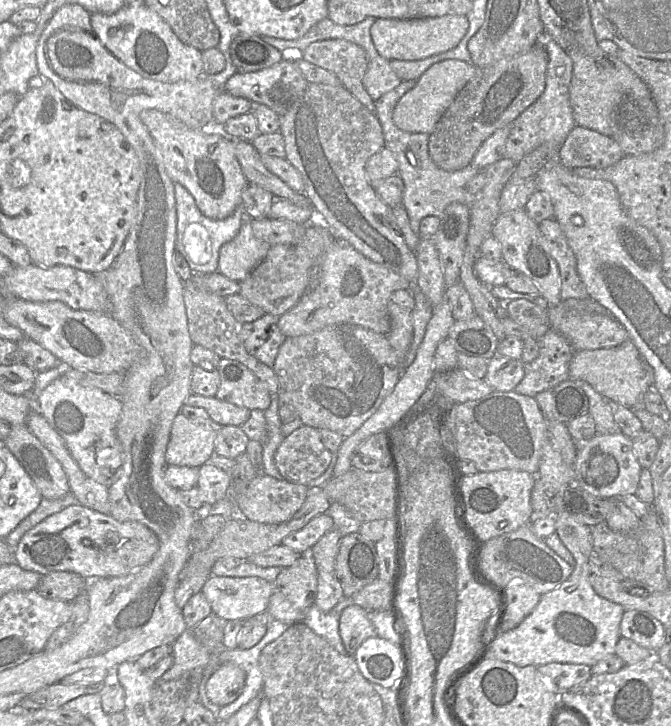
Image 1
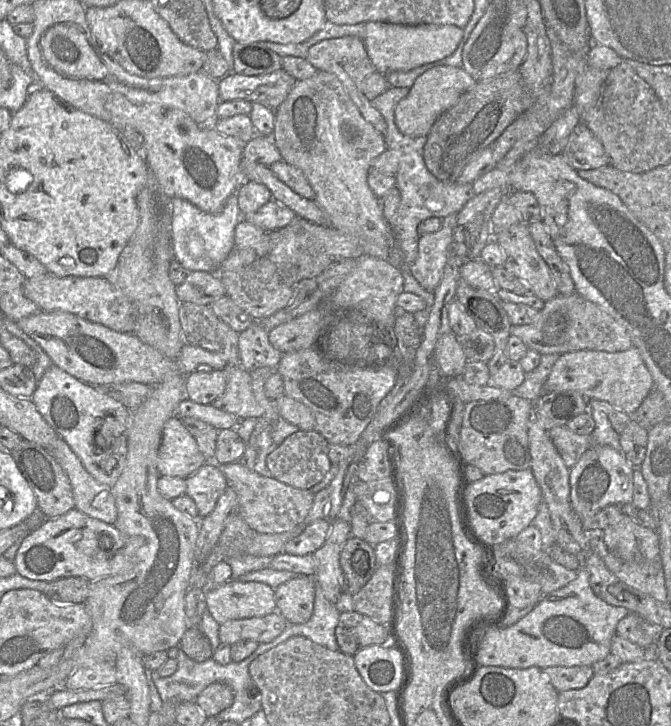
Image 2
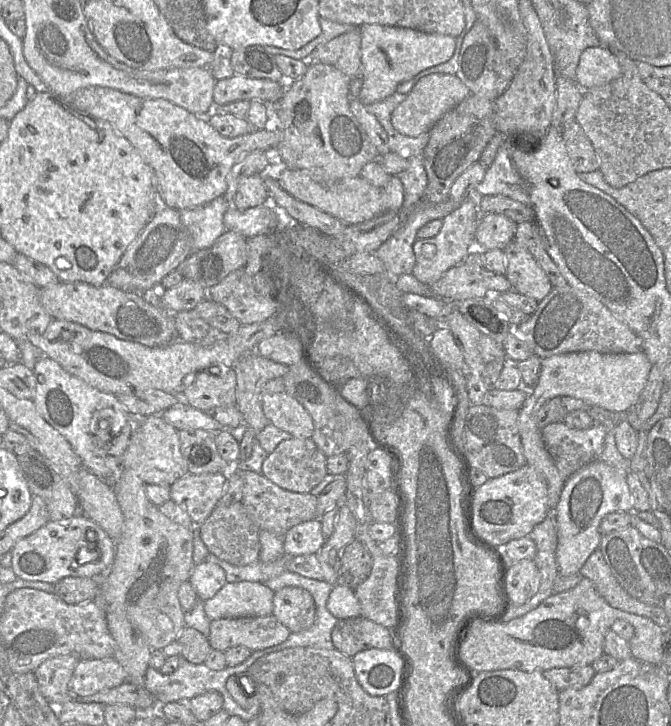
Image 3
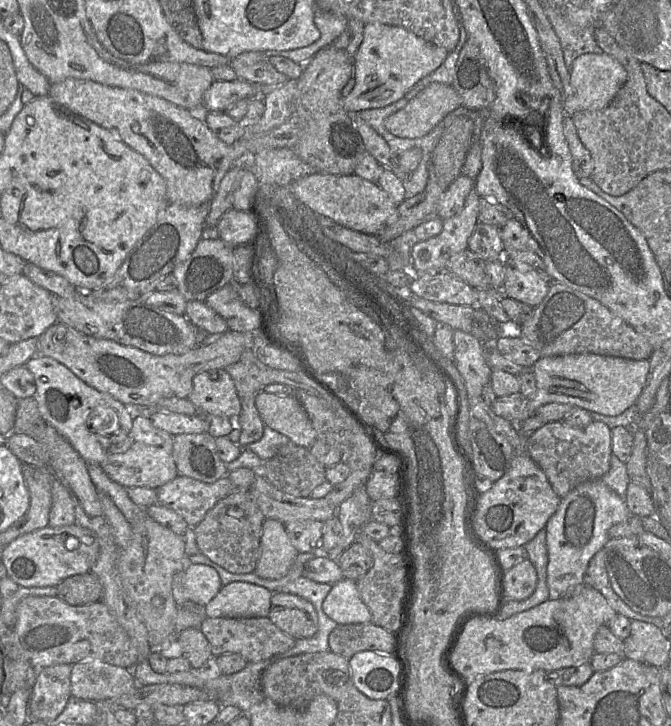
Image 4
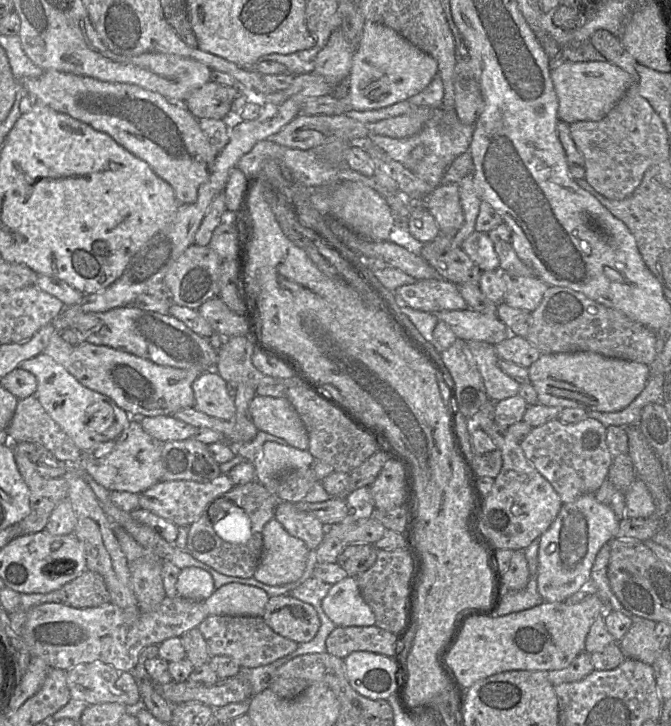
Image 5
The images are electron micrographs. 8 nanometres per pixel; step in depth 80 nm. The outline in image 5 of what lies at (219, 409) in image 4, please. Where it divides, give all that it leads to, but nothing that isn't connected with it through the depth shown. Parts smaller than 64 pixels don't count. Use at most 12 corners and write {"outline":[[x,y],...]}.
{"outline":[[215,370],[192,383],[194,408],[234,420],[233,389]]}

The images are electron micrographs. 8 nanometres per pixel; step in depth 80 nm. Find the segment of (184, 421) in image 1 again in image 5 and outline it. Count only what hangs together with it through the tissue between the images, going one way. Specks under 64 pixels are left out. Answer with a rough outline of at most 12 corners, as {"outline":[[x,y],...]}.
{"outline":[[140,422],[81,452],[78,467],[111,492],[160,481],[162,445]]}

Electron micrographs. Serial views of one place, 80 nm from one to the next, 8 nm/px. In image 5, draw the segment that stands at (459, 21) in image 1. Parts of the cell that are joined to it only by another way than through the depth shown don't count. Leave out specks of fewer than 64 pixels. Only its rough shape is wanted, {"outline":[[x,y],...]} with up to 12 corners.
{"outline":[[366,21],[345,98],[308,98],[300,114],[380,109],[421,92],[438,64]]}

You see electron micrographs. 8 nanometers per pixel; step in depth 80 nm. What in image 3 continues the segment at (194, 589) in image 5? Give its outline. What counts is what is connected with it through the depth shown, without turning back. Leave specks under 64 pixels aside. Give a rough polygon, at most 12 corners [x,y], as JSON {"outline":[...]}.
{"outline":[[194,565],[188,581],[202,602],[227,583],[224,569]]}

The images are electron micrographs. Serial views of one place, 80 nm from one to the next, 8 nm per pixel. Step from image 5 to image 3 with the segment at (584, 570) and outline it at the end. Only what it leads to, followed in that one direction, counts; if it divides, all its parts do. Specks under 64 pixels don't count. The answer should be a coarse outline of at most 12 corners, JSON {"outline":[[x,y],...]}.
{"outline":[[603,460],[570,476],[555,509],[558,575],[600,550],[627,476]]}

